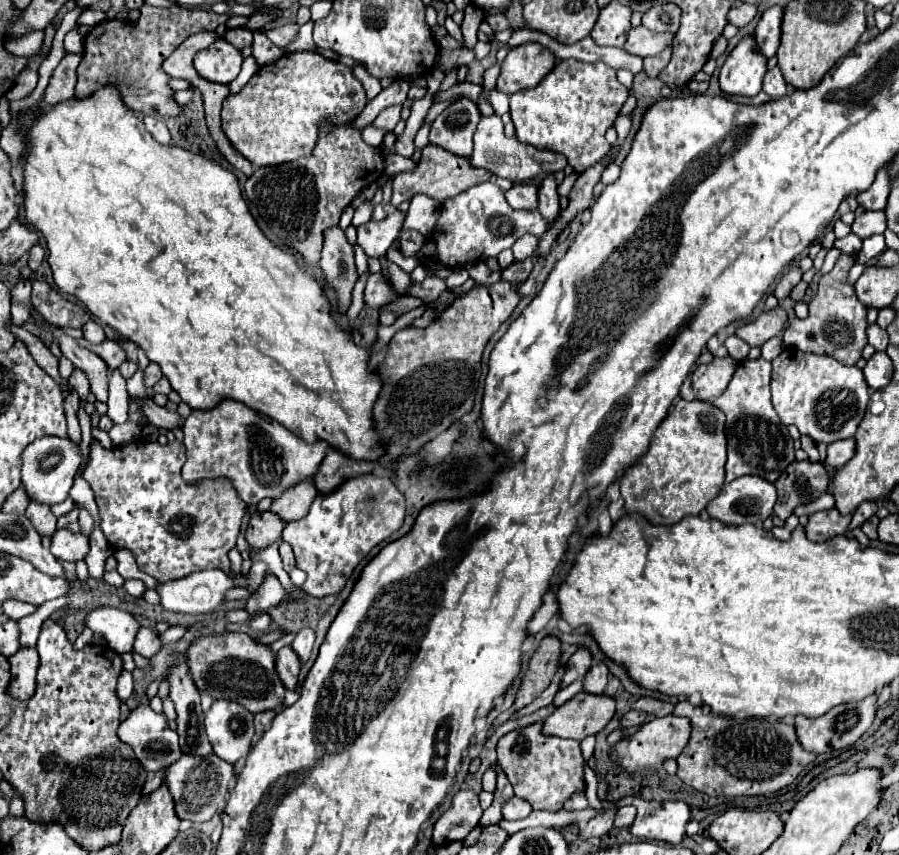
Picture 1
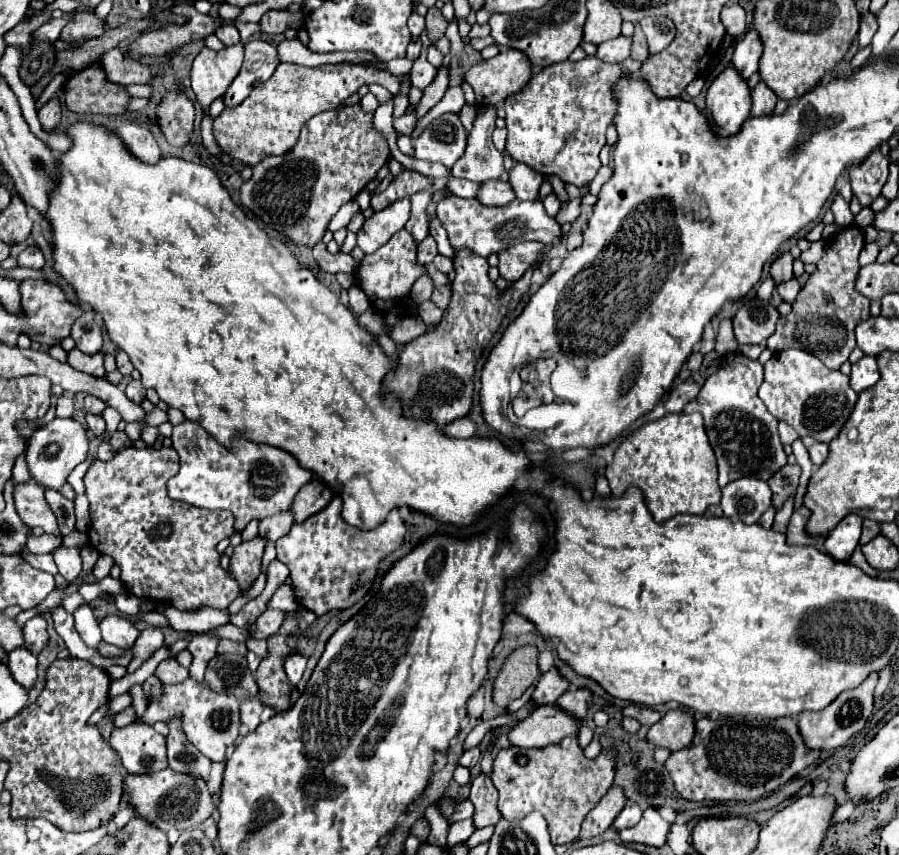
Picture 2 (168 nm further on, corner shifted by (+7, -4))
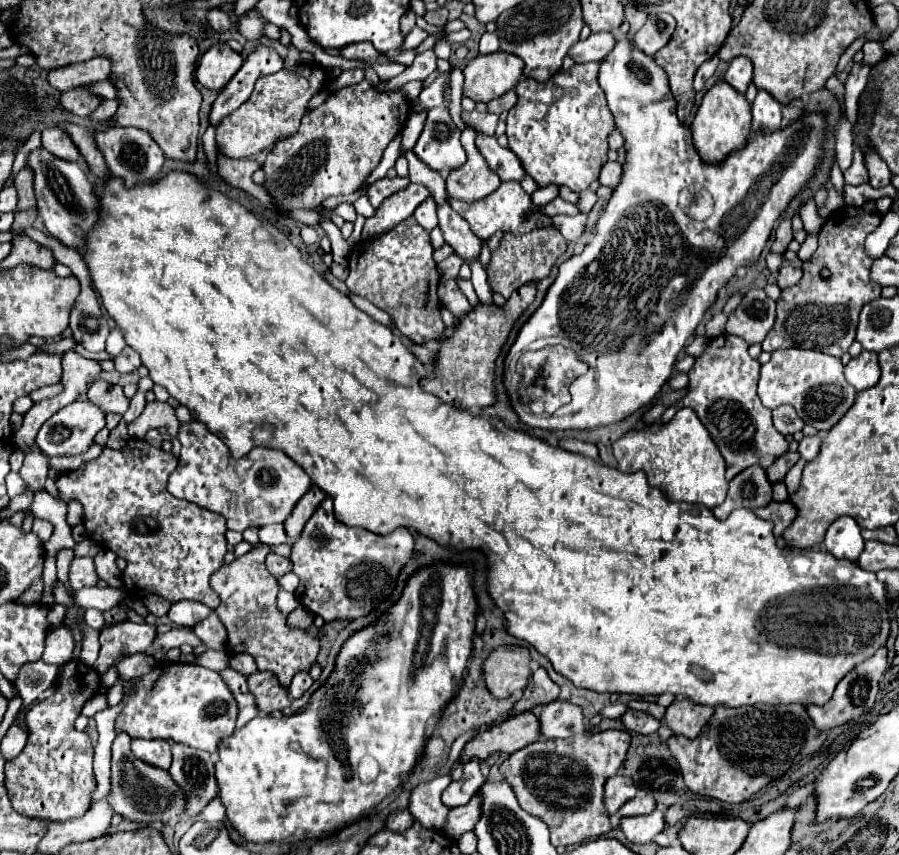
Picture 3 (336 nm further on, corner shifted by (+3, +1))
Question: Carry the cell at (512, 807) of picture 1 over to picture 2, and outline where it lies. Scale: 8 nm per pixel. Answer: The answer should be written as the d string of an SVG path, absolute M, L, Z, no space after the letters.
M479 773L471 781L469 801L475 807L475 815L473 815L475 829L495 825L499 821L501 813L497 809L497 791L495 791L495 787L493 787L493 783L491 783L491 779L487 775Z

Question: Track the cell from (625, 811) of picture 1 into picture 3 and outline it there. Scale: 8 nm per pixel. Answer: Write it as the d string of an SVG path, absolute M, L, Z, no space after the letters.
M635 796L633 800L629 800L627 804L623 804L619 808L619 816L639 816L639 814L651 814L655 808L655 800L651 796Z

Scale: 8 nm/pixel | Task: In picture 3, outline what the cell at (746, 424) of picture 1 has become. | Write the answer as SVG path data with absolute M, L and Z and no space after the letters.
M721 334L717 338L713 338L707 346L707 350L695 360L695 366L689 370L689 394L685 398L681 398L677 404L673 404L663 416L661 422L669 422L677 410L689 406L697 412L699 420L703 422L703 426L709 430L713 442L717 444L721 456L727 462L727 480L733 480L741 470L749 468L749 466L763 466L769 468L771 462L775 462L779 456L787 454L789 450L789 442L785 440L785 436L781 432L777 432L777 428L773 426L771 420L771 410L765 408L759 402L757 396L757 382L759 382L759 370L761 364L749 356L747 352L749 344L743 342L743 338L737 336L729 336L729 334Z

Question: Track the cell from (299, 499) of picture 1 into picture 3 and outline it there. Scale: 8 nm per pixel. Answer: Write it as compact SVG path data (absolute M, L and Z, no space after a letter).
M267 524L267 526L259 528L259 542L267 544L267 546L275 546L275 544L289 542L289 536L287 536L283 524Z

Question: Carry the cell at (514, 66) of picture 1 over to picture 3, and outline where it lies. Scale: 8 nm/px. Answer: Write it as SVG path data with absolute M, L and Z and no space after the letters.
M493 52L467 62L463 94L475 102L489 102L513 90L523 76L523 62L515 54Z

